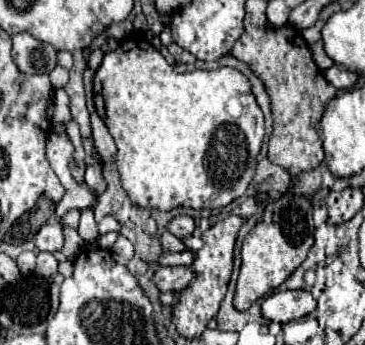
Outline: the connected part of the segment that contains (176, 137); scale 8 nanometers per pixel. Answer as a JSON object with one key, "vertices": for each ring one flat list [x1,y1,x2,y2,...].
{"vertices":[[129,38,125,42,121,42,121,46,109,54,105,54,99,70,95,72,95,80,93,86,101,86,101,92,97,94,95,106,97,106,97,114,101,116,101,120,105,122,105,126,109,128,109,134,115,140,117,146,117,172,121,178,121,186,127,192,131,204,139,206,139,208,149,208,149,210,161,210,161,212,169,212,177,206,185,206,185,208,193,208,193,210,209,210,209,208,221,208,231,204,233,200,241,198,247,190,247,186,251,184,253,176,255,176,255,166,257,166,257,154,261,148,261,140,263,140,263,112,259,110,253,94,251,94,251,84,249,80,233,70,233,68,217,68,217,70,193,70,187,74,179,74,175,72,175,68,163,58,163,54,151,46,151,42,147,42,145,38]]}

